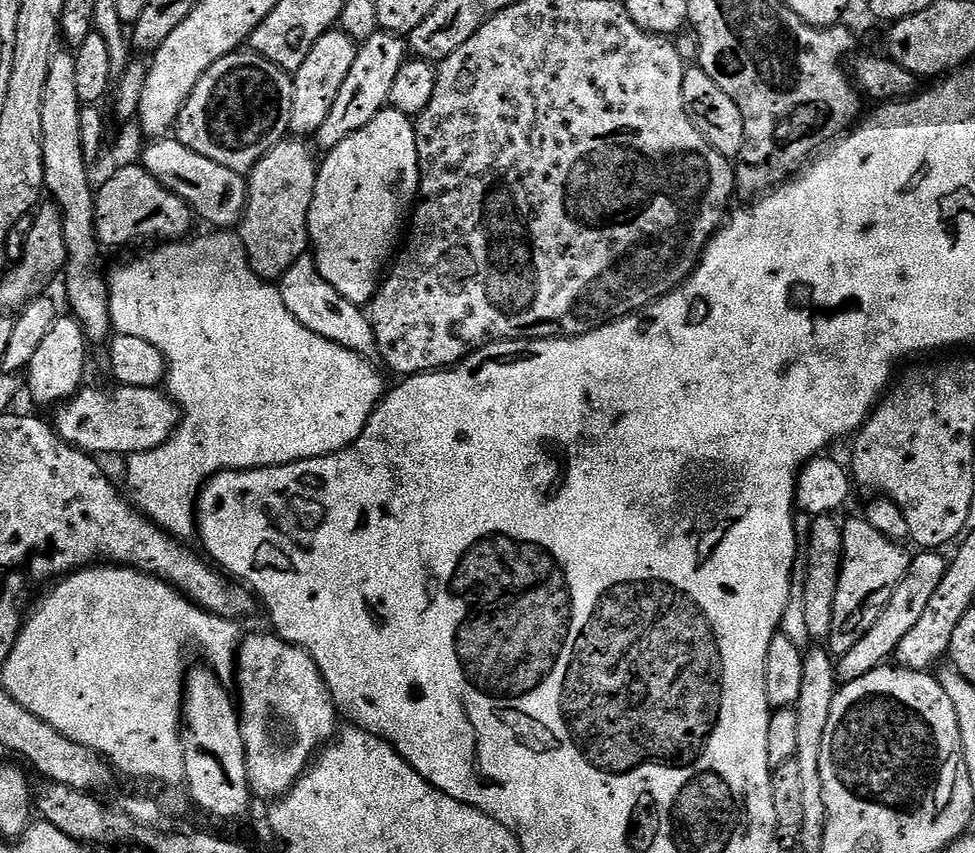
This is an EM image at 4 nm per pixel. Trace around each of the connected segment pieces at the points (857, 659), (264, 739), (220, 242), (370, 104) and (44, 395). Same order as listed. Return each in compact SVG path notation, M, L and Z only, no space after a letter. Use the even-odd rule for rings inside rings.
M920 550L915 554L917 556L913 555L910 560L911 571L908 577L900 583L898 590L894 590L894 598L890 598L882 618L878 618L878 622L874 622L874 626L866 630L866 638L862 638L862 642L858 642L858 646L854 646L850 654L839 657L836 665L836 679L841 685L854 682L854 678L862 678L862 674L870 674L870 670L881 667L887 661L884 659L887 656L889 659L895 653L898 642L902 642L902 638L906 638L906 634L914 630L914 625L926 611L930 597L938 591L938 582L942 582L949 561L943 560L940 557L941 553L936 550Z
M275 634L245 635L240 641L236 657L235 683L240 683L238 711L242 742L246 746L248 781L257 797L285 796L308 771L314 757L337 735L338 713L330 690L318 670L312 655L299 644L288 644Z
M220 230L215 234L216 236L200 236L197 240L193 238L185 239L183 242L172 242L167 246L160 246L157 252L152 252L149 256L144 256L141 260L132 260L129 264L124 264L117 270L113 276L110 276L110 295L108 297L108 305L110 306L110 314L112 315L112 327L119 334L130 334L134 338L146 338L146 342L150 342L150 346L158 346L158 350L164 356L164 360L168 364L168 375L166 377L166 391L169 396L176 402L177 408L180 410L181 421L175 432L168 437L168 441L162 446L158 446L154 450L146 450L145 452L133 452L131 456L127 457L126 464L128 464L128 488L130 499L153 524L161 525L165 532L173 538L188 538L188 536L197 531L198 528L198 501L200 499L200 492L204 485L208 483L212 477L218 475L220 472L248 472L252 468L277 468L283 464L293 464L296 460L309 460L315 456L329 456L331 452L341 452L342 449L350 447L356 439L362 434L362 430L366 426L366 422L372 417L372 411L376 409L376 405L380 403L385 391L386 385L382 377L376 373L376 368L372 365L371 359L359 356L356 352L346 350L342 346L338 346L334 342L330 342L326 338L322 338L318 334L314 334L314 330L306 330L306 326L302 326L302 322L298 322L294 318L294 314L290 314L290 310L286 310L286 302L282 302L282 294L279 287L275 283L264 280L252 268L252 263L248 261L248 255L244 249L244 244L241 242L239 235L233 234L228 230Z
M381 30L363 40L356 49L350 74L346 74L346 82L342 82L342 91L338 93L334 106L330 106L330 114L326 114L326 122L322 122L322 126L314 133L315 147L323 150L336 148L346 142L350 134L358 134L362 126L374 122L376 115L389 107L388 99L394 87L394 78L398 78L398 70L402 70L409 56L408 41L399 32Z
M62 314L54 322L50 334L38 345L38 350L26 369L26 392L36 404L59 405L80 391L84 380L84 367L88 364L90 341L80 321L71 314ZM84 380L84 381L83 381Z

